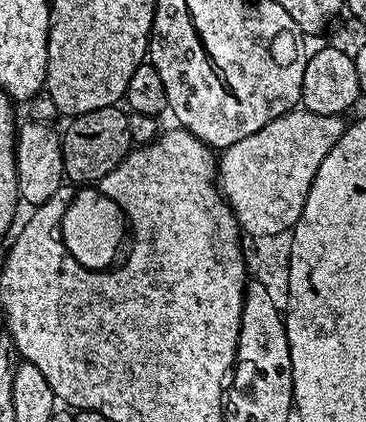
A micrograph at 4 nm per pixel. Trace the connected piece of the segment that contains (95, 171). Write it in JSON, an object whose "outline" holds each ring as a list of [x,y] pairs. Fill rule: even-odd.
{"outline":[[[119,104],[110,107],[98,107],[98,111],[86,111],[79,113],[78,116],[71,118],[67,123],[68,126],[62,129],[62,163],[64,164],[64,175],[69,182],[73,181],[76,187],[95,186],[97,183],[103,182],[106,175],[110,175],[110,171],[114,171],[114,167],[118,167],[118,163],[122,163],[122,159],[127,153],[132,152],[134,142],[130,135],[130,123],[128,122],[128,113],[123,108],[120,110]]]}

